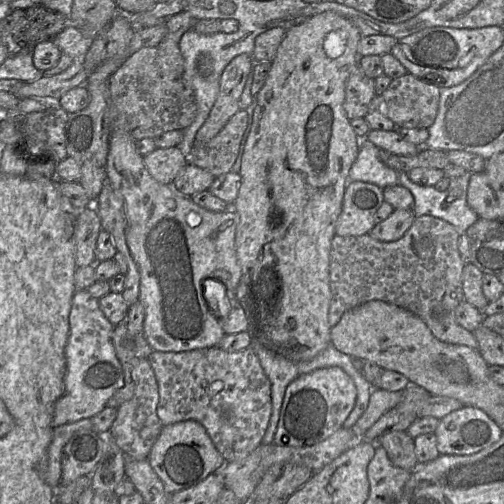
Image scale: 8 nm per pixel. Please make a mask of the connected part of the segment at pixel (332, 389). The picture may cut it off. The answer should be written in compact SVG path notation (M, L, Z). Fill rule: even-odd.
M340 367L321 368L300 375L286 388L273 443L281 447L304 447L323 442L342 428L356 398L353 379Z

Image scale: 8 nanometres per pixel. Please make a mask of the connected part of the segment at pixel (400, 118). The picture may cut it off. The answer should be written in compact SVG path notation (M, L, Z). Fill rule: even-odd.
M409 73L392 79L382 94L384 111L397 128L426 128L435 121L440 88Z

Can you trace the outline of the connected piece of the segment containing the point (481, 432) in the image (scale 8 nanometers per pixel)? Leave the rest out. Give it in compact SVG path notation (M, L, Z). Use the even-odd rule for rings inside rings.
M463 406L440 419L434 434L440 455L471 455L496 443L502 433L483 410Z

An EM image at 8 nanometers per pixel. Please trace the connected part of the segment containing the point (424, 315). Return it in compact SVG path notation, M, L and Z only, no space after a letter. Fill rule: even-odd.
M428 215L416 217L406 233L393 242L379 241L370 233L335 235L329 263L330 327L334 327L346 311L372 300L381 300L417 315L438 340L478 349L474 332L460 326L455 316L457 306L464 300L465 264L458 249L460 235L450 223Z

